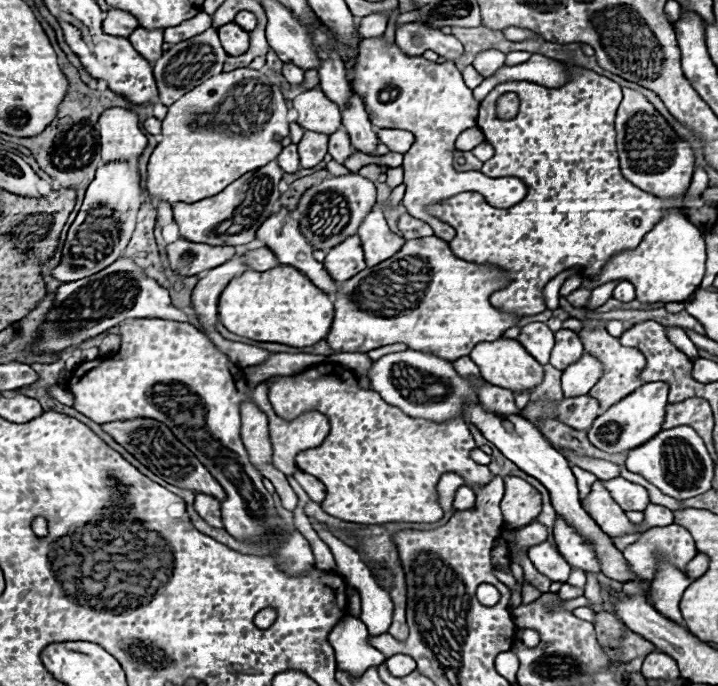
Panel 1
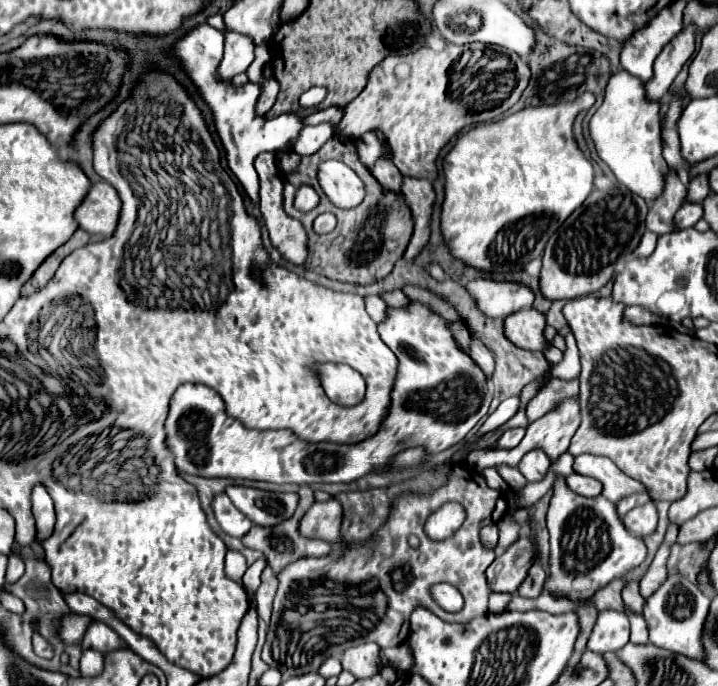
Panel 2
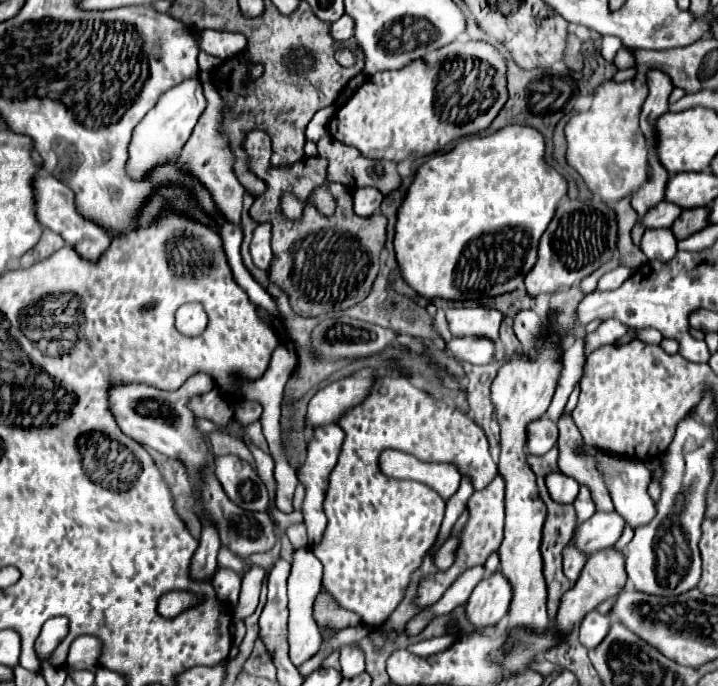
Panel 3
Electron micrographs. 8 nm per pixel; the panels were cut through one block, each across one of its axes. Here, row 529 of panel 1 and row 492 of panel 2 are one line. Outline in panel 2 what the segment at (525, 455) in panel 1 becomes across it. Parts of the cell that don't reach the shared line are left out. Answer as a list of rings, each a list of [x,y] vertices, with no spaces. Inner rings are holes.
[[[570,474],[566,478],[566,484],[570,486],[570,490],[574,490],[576,494],[586,496],[586,498],[598,496],[602,492],[602,486],[598,484],[598,480],[588,478],[588,476],[580,476],[580,474]]]

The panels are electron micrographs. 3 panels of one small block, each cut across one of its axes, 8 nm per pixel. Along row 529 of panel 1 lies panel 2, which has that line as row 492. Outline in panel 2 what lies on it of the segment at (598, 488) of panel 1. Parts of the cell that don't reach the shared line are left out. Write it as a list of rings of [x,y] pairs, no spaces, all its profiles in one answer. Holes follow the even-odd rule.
[[[580,454],[574,458],[574,472],[582,476],[596,478],[602,484],[602,496],[608,498],[612,504],[620,502],[622,498],[642,492],[642,484],[628,478],[618,470],[618,466],[606,458],[606,456],[594,456],[594,454]]]

